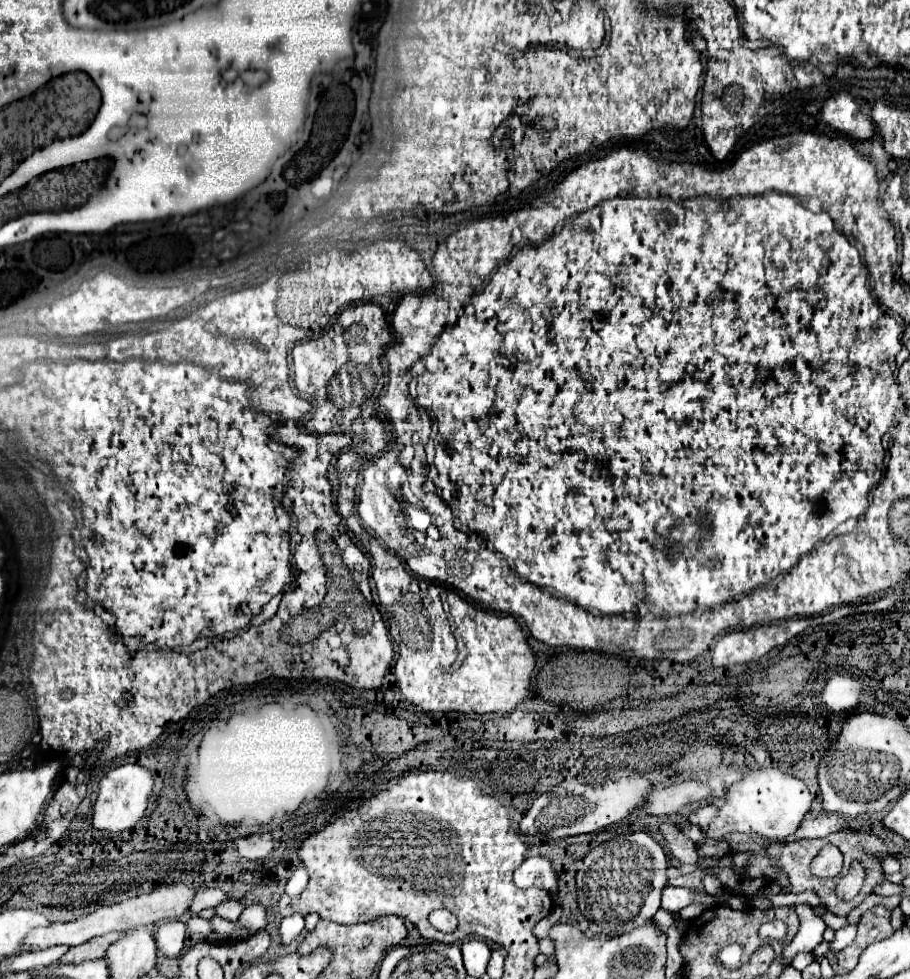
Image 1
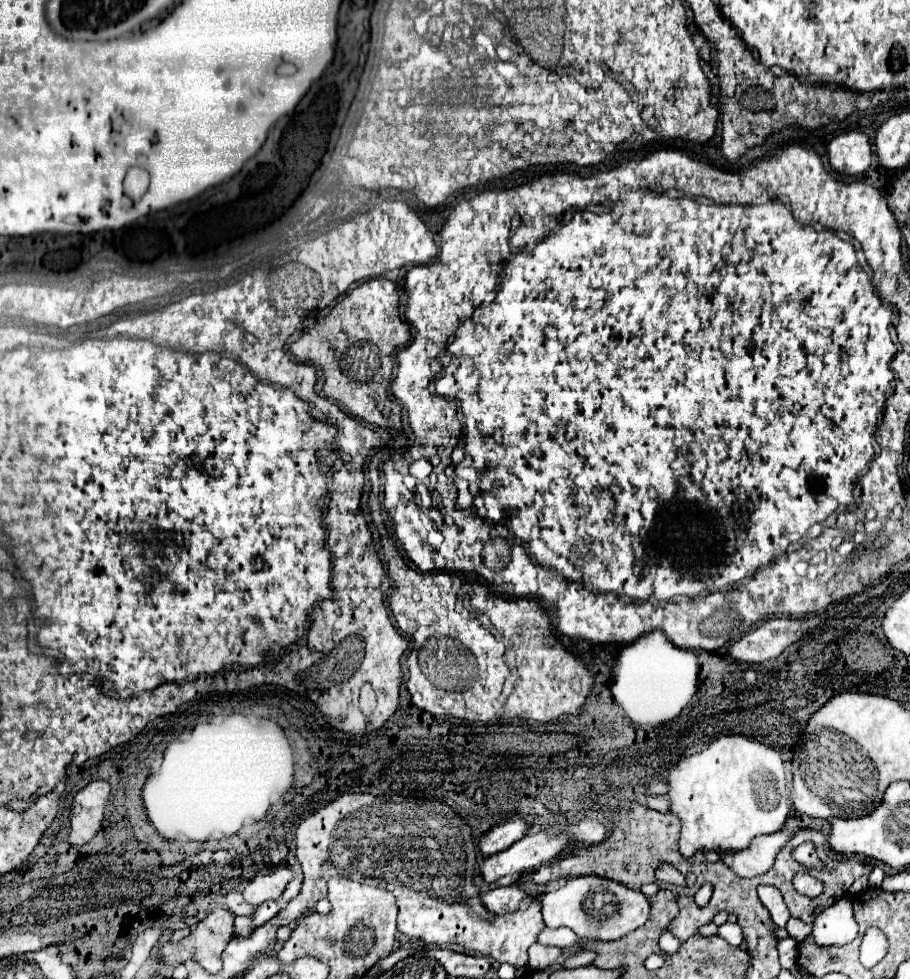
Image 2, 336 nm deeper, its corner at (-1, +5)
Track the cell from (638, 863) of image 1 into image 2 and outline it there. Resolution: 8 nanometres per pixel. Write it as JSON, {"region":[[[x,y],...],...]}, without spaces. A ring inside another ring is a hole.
{"region":[[[594,876],[570,878],[560,890],[542,894],[542,916],[546,926],[570,928],[580,940],[618,940],[640,928],[650,912],[648,898],[632,888]]]}

